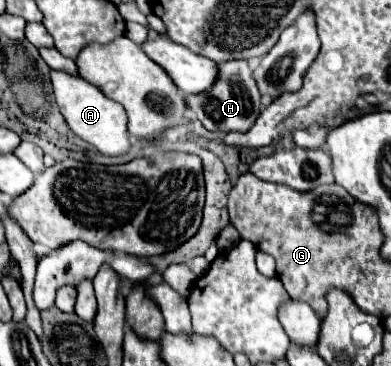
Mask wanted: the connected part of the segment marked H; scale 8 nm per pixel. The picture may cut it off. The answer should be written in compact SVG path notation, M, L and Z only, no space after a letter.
M226 61L218 65L218 77L214 85L198 95L184 97L188 109L194 111L196 119L210 131L246 131L252 123L256 123L260 115L260 91L252 77L252 69L248 61Z

